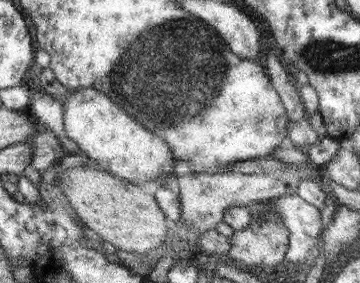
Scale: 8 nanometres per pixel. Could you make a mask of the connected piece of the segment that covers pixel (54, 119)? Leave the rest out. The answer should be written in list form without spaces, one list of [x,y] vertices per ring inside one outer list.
[[[52,95],[42,96],[42,98],[36,98],[32,104],[30,104],[30,112],[32,116],[42,122],[46,129],[54,132],[58,140],[70,154],[80,153],[80,148],[74,141],[70,140],[66,136],[64,130],[64,117],[63,117],[63,104],[61,100],[55,99]]]

